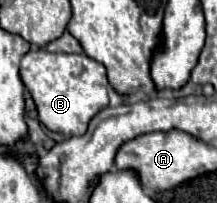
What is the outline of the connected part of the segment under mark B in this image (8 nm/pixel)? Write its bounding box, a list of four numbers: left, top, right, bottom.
[20,48,108,136]

